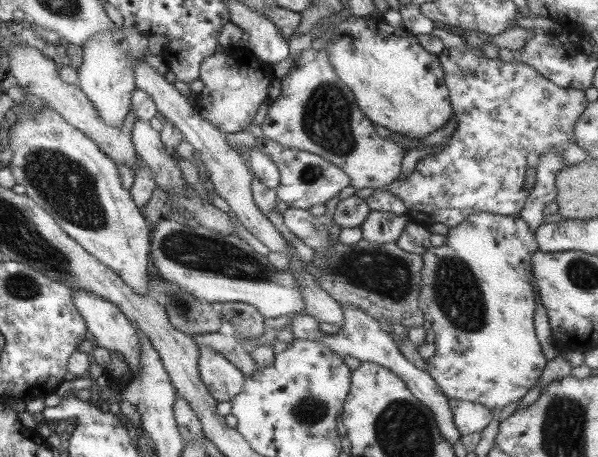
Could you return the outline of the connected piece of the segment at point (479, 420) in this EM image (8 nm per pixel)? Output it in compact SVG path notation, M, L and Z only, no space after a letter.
M447 399L454 428L462 435L482 431L492 422L493 410L478 403Z

